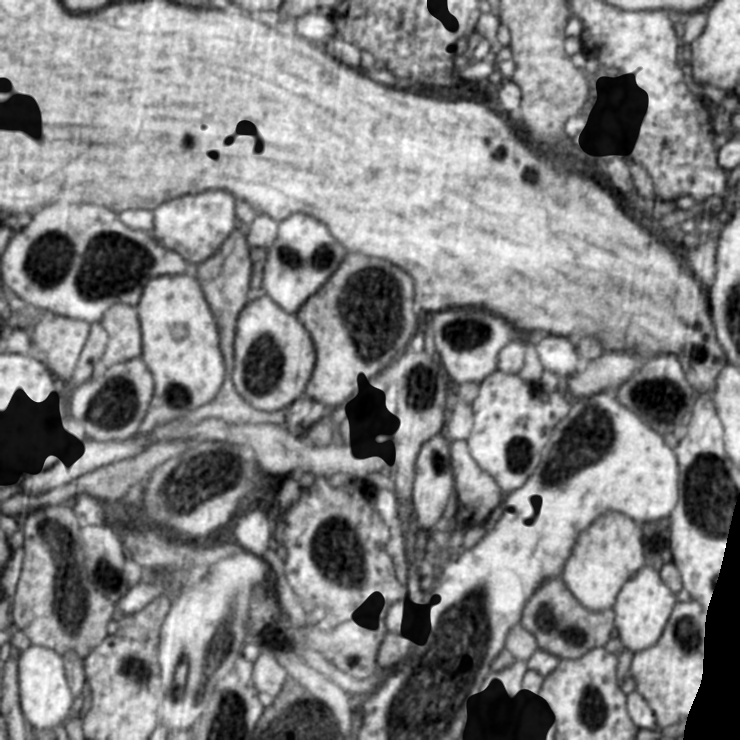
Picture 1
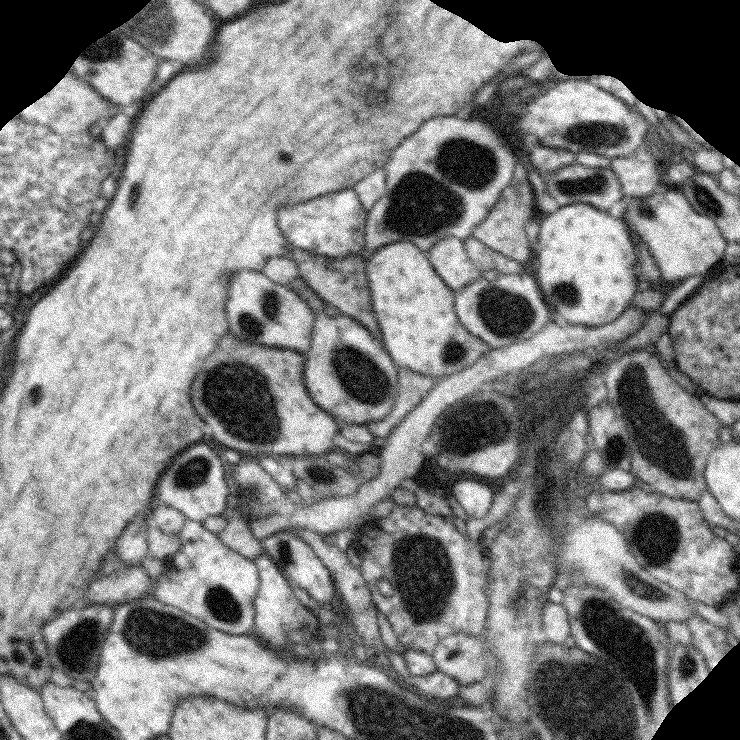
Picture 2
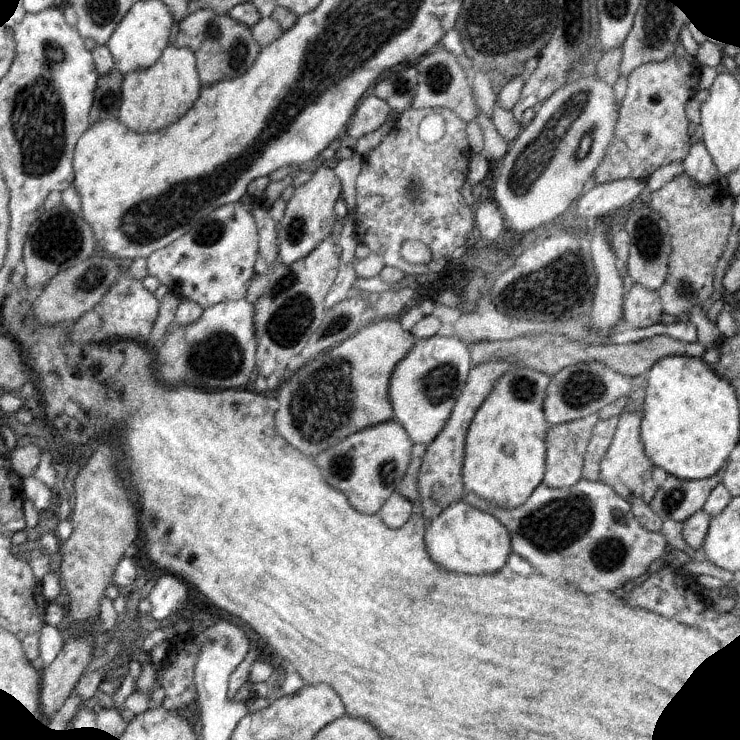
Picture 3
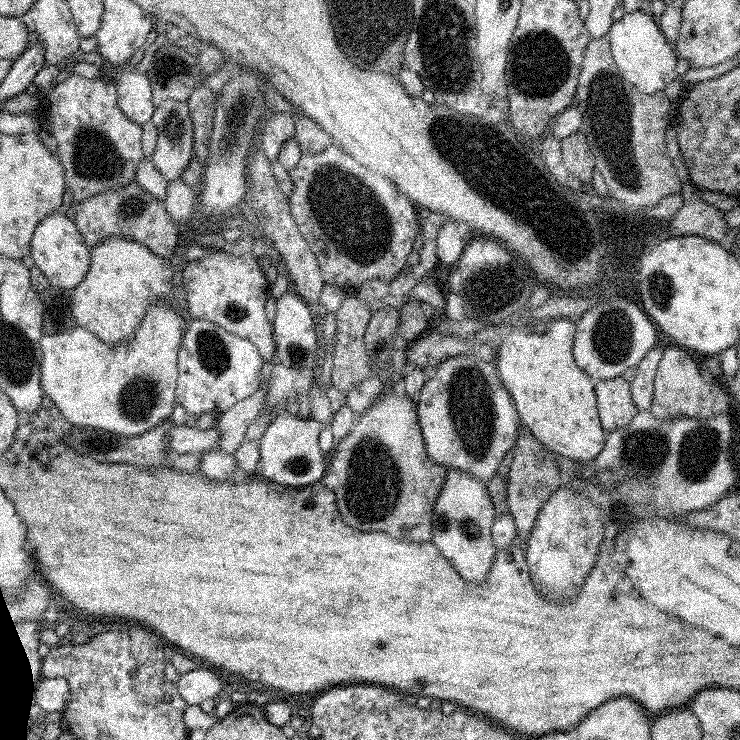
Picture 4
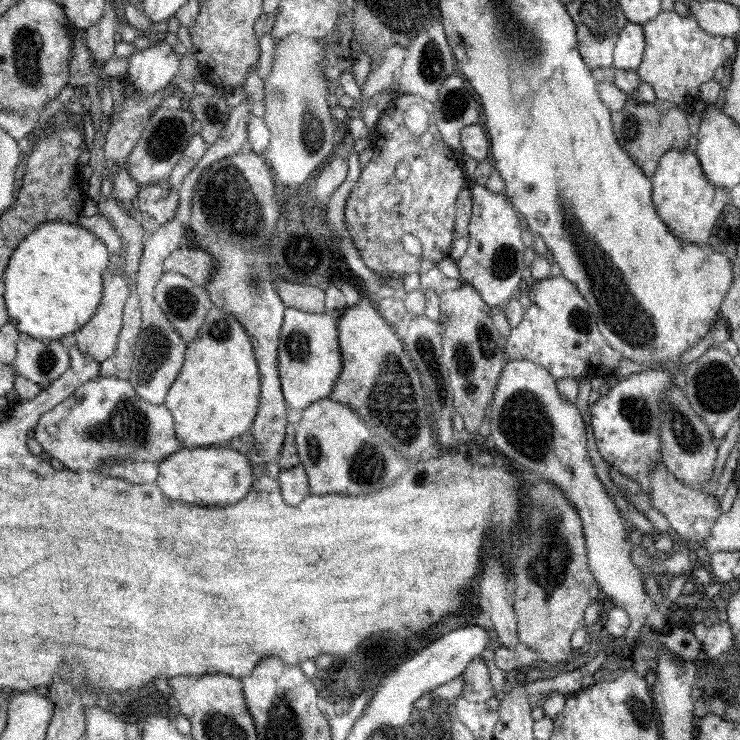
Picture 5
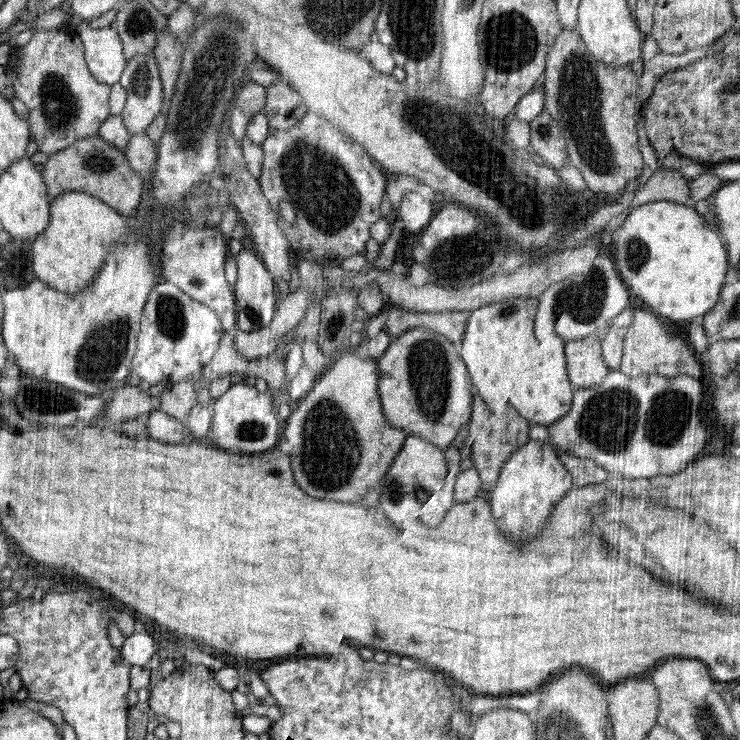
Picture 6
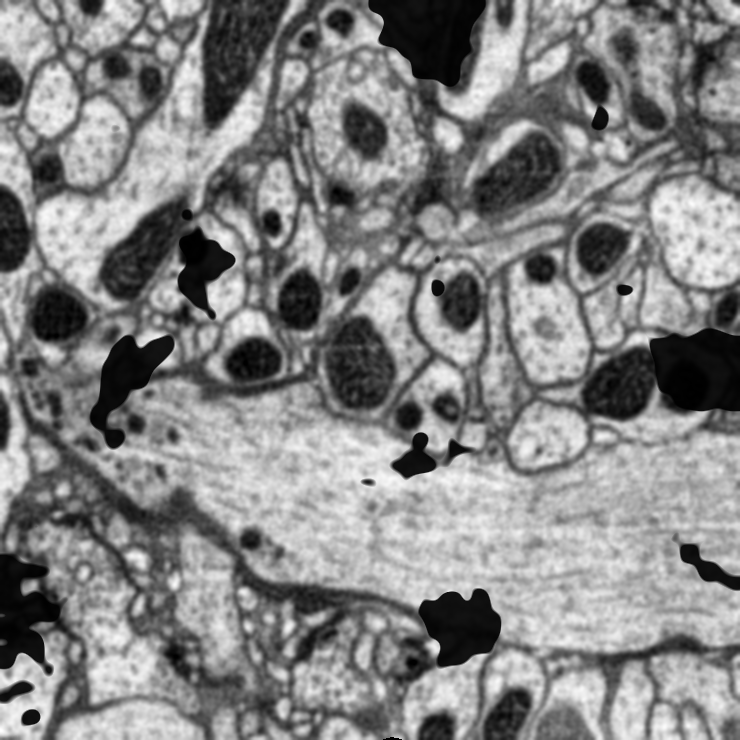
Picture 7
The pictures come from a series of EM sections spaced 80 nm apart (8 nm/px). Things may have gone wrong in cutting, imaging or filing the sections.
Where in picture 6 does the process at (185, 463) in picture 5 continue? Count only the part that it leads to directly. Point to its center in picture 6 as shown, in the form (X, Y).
(533, 482)

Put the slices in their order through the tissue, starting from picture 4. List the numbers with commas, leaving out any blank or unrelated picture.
4, 6, 2, 1, 7, 3, 5

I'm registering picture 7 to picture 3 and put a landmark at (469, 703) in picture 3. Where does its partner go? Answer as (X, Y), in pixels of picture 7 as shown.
(613, 583)

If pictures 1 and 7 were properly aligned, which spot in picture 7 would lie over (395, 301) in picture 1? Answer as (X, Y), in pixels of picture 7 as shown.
(335, 384)

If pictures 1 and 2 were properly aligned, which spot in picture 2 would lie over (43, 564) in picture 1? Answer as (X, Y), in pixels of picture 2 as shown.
(660, 396)

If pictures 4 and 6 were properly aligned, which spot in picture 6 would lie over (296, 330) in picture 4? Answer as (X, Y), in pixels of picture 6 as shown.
(258, 298)

